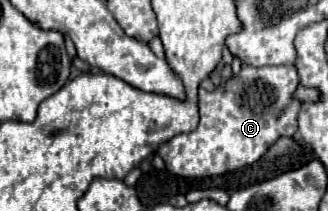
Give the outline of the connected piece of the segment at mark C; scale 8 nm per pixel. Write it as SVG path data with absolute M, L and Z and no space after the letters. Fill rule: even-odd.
M242 66L240 74L222 82L214 90L202 90L202 98L198 94L198 128L170 138L156 152L162 156L166 170L182 178L218 176L246 168L258 162L268 152L268 146L280 136L292 136L298 132L296 114L300 102L294 96L296 88L298 72L294 66Z

